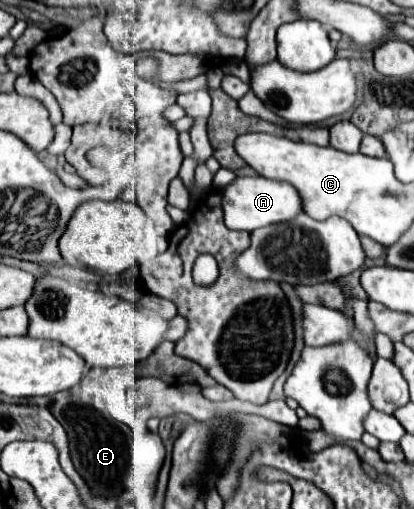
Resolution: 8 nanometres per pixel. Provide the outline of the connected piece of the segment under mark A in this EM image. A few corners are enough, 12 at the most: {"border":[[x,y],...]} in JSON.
{"border":[[261,176],[223,190],[225,226],[247,230],[301,214],[299,192]]}

